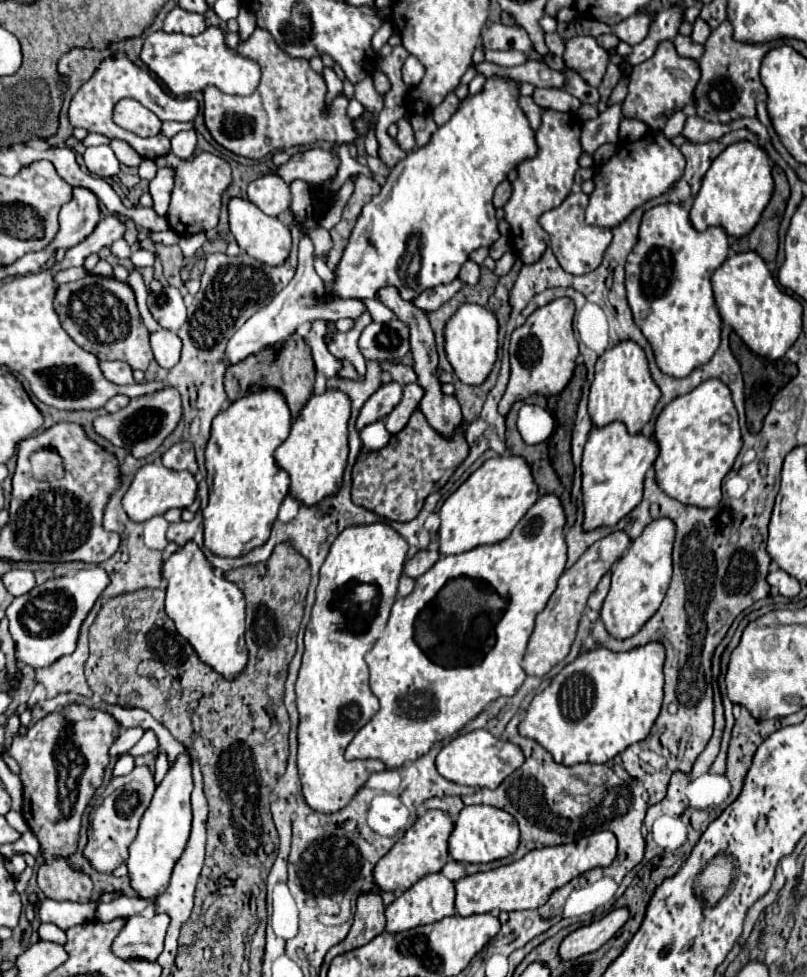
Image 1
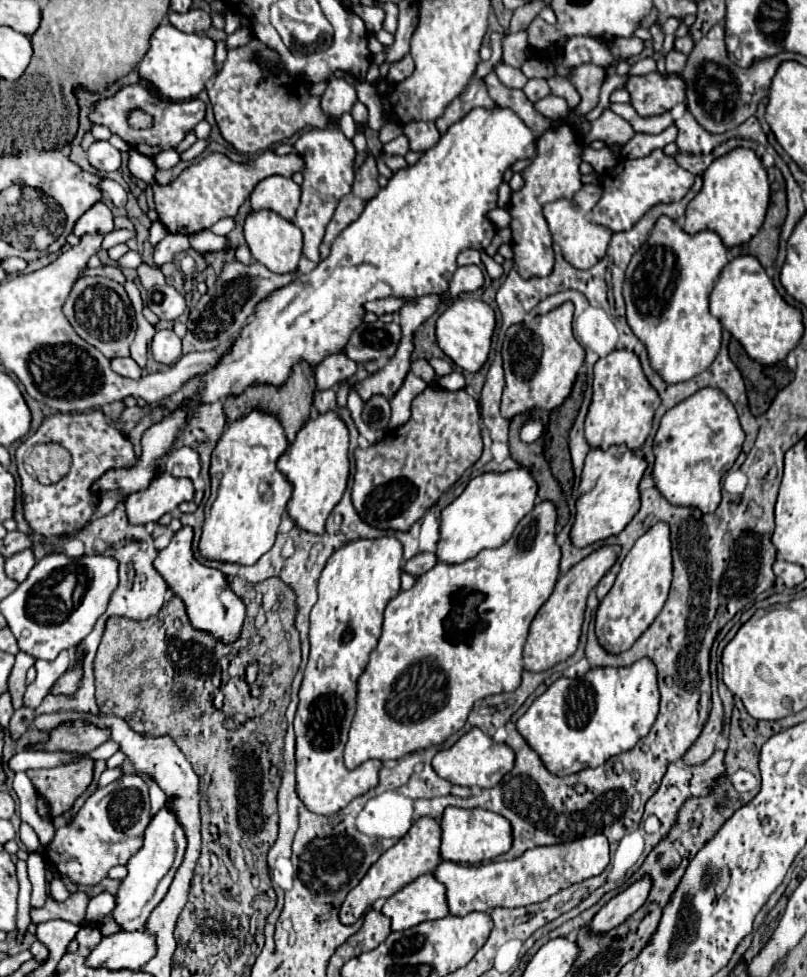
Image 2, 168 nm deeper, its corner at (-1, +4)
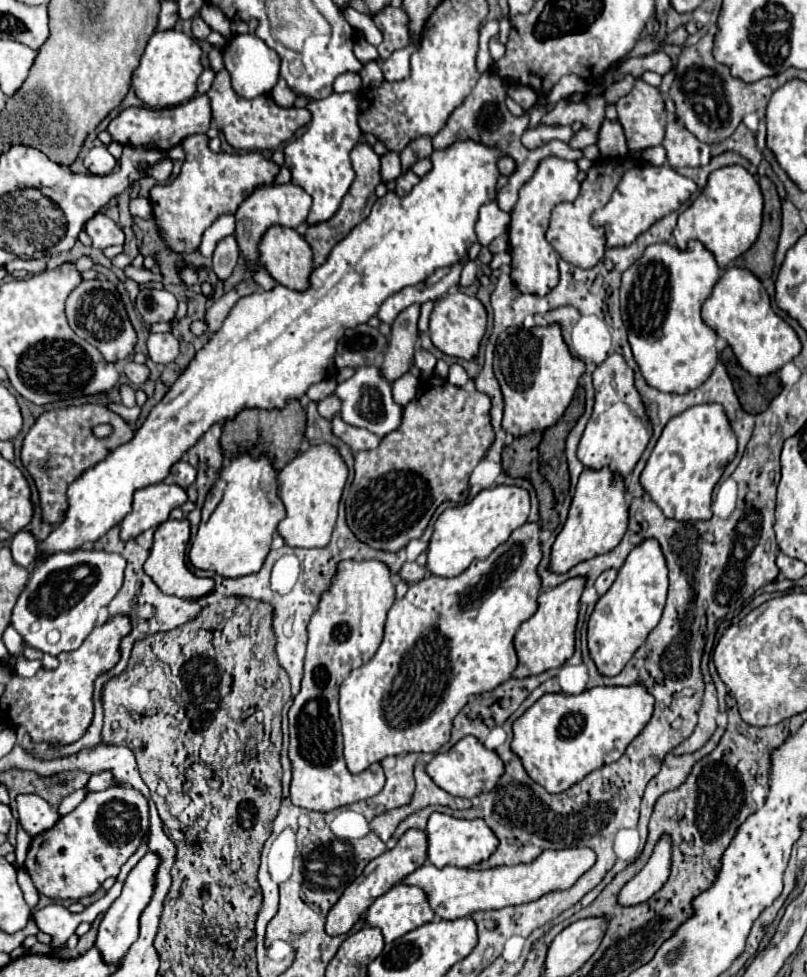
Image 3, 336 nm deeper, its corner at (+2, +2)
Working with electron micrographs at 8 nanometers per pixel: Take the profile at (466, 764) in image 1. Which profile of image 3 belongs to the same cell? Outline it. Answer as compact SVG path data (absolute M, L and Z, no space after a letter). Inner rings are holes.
M466 735L464 739L460 739L452 749L448 749L446 753L438 753L428 765L426 765L426 773L432 777L432 781L444 789L450 795L456 797L466 797L472 799L480 793L488 793L496 787L500 775L502 775L504 767L502 761L498 759L498 755L490 749L486 749L476 737Z

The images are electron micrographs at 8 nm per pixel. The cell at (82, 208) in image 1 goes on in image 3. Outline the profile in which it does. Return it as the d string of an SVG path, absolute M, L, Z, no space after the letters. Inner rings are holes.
M104 213L94 215L86 223L86 233L92 237L92 245L98 249L106 249L110 245L124 245L124 231Z

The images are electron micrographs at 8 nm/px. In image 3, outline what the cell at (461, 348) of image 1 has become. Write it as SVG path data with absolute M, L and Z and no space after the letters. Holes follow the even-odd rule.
M452 291L434 303L434 309L430 313L430 339L442 353L458 359L472 359L478 353L484 331L486 331L486 309L476 297Z

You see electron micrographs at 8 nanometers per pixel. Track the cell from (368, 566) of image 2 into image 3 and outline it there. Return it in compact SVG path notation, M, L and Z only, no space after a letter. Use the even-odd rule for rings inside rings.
M346 561L338 565L338 575L330 591L322 595L318 611L308 623L308 651L304 663L302 689L290 707L290 799L308 811L332 811L368 797L384 787L384 771L374 763L372 771L352 775L342 755L342 733L338 717L338 689L346 675L368 663L382 643L386 613L394 603L390 569L378 561Z

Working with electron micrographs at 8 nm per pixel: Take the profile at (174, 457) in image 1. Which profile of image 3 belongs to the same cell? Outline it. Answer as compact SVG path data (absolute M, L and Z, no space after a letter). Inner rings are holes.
M182 459L182 461L178 461L178 463L170 469L170 475L168 475L164 481L170 483L170 485L178 485L178 487L182 487L182 489L188 489L188 485L192 485L194 479L196 479L194 467Z

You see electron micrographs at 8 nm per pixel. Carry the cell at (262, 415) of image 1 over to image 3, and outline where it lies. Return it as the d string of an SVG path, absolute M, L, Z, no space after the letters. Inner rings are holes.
M238 455L238 459L232 459L230 465L222 469L220 481L212 493L222 493L222 499L210 519L200 525L188 553L190 563L196 569L214 571L222 577L258 573L270 551L276 527L286 517L284 505L276 493L276 473L270 467L270 459L250 459L250 455Z

